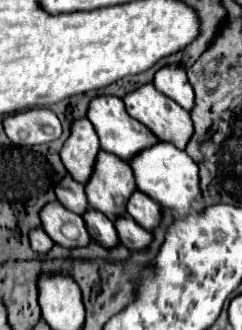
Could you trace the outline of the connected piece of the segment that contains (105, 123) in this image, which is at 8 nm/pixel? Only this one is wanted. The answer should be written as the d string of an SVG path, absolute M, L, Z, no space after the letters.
M97 97L97 99L93 99L91 105L89 105L87 119L93 123L93 127L95 127L97 135L99 135L101 149L107 151L107 153L117 155L119 159L123 159L127 163L129 163L129 159L133 155L141 153L145 147L151 147L151 145L159 143L159 139L153 133L149 133L149 129L143 123L139 123L133 117L127 115L123 101L117 99L117 97Z

